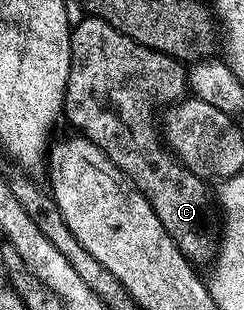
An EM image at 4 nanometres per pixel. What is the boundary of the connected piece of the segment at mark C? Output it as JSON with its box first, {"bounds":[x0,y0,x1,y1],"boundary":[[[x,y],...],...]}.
{"bounds":[64,16,223,268],"boundary":[[[85,16],[81,23],[72,27],[70,36],[70,76],[65,89],[64,117],[89,141],[95,143],[105,155],[120,169],[137,191],[151,204],[159,224],[167,228],[167,236],[175,240],[179,252],[192,262],[194,267],[202,268],[216,263],[221,253],[223,218],[215,205],[215,194],[209,191],[210,183],[195,176],[183,165],[180,158],[163,141],[163,130],[157,127],[157,113],[177,106],[187,94],[187,70],[177,59],[163,52],[155,52],[111,28],[102,18]]]}

